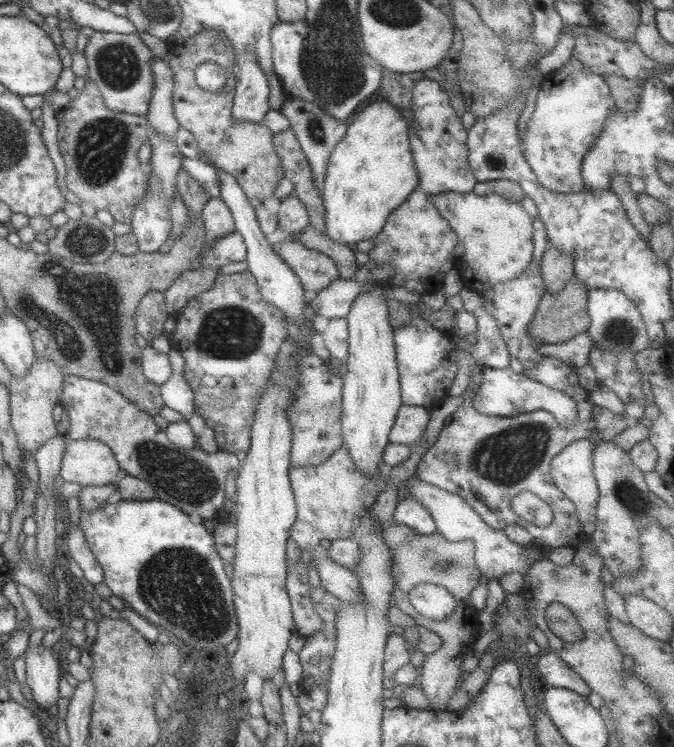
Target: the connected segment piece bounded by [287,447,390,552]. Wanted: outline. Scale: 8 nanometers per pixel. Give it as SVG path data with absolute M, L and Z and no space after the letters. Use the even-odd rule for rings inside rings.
M339 447L319 465L291 466L287 474L293 491L296 516L289 530L289 537L300 550L313 552L321 547L322 541L347 539L363 507L371 506L385 487L385 477L390 468L384 463L377 466L374 477L361 474L345 448Z

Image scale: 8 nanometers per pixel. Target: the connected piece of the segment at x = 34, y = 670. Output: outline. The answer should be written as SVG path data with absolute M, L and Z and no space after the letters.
M33 646L25 654L25 679L39 709L52 712L58 697L58 661L54 649Z

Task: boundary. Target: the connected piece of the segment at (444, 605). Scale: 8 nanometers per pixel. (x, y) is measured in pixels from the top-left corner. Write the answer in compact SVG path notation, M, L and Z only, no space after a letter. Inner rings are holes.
M431 583L415 585L408 592L408 600L421 618L431 622L449 618L456 607L453 595L446 588Z

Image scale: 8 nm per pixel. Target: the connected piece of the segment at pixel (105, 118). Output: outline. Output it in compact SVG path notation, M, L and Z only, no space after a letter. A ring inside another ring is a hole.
M89 79L79 91L79 95L71 100L65 108L59 109L55 113L58 124L57 143L65 164L63 183L67 190L79 201L88 202L96 211L106 211L114 221L130 225L133 207L139 205L148 188L148 175L140 171L137 160L138 149L148 138L146 118L136 114L117 112L106 107L98 86Z

